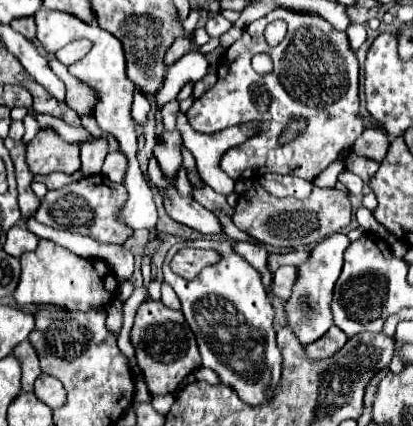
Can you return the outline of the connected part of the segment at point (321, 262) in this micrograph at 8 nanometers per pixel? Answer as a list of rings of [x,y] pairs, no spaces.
[[[341,232],[325,238],[313,248],[313,254],[309,256],[309,262],[305,266],[299,266],[301,270],[301,282],[297,282],[297,290],[293,290],[293,298],[287,302],[287,326],[297,334],[301,344],[311,344],[319,340],[331,326],[333,326],[333,316],[331,316],[331,296],[333,296],[333,286],[341,274],[343,266],[343,252],[351,244],[347,236]]]

